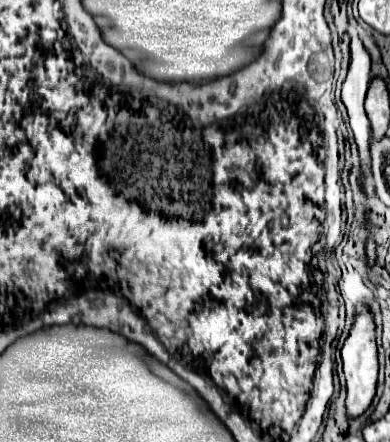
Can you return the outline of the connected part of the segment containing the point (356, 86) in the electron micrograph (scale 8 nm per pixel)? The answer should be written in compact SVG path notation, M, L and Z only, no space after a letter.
M355 36L351 38L351 64L347 78L343 82L343 104L349 114L349 126L355 136L355 144L359 148L359 184L365 192L369 174L371 174L371 130L369 120L365 118L365 92L369 88L369 74L371 74L371 58L363 48L361 40Z

